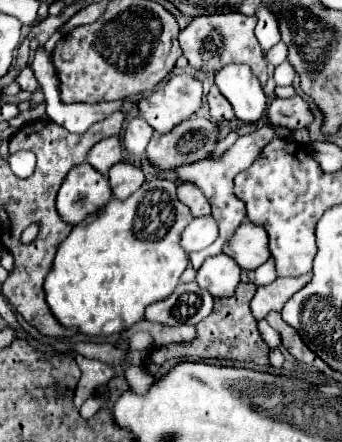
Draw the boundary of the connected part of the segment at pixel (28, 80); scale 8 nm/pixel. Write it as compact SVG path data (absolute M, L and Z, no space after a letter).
M22 68L20 74L16 76L16 82L20 84L22 90L28 90L28 92L32 92L32 94L40 90L40 84L38 84L38 80L34 78L34 72L32 72L30 68Z

